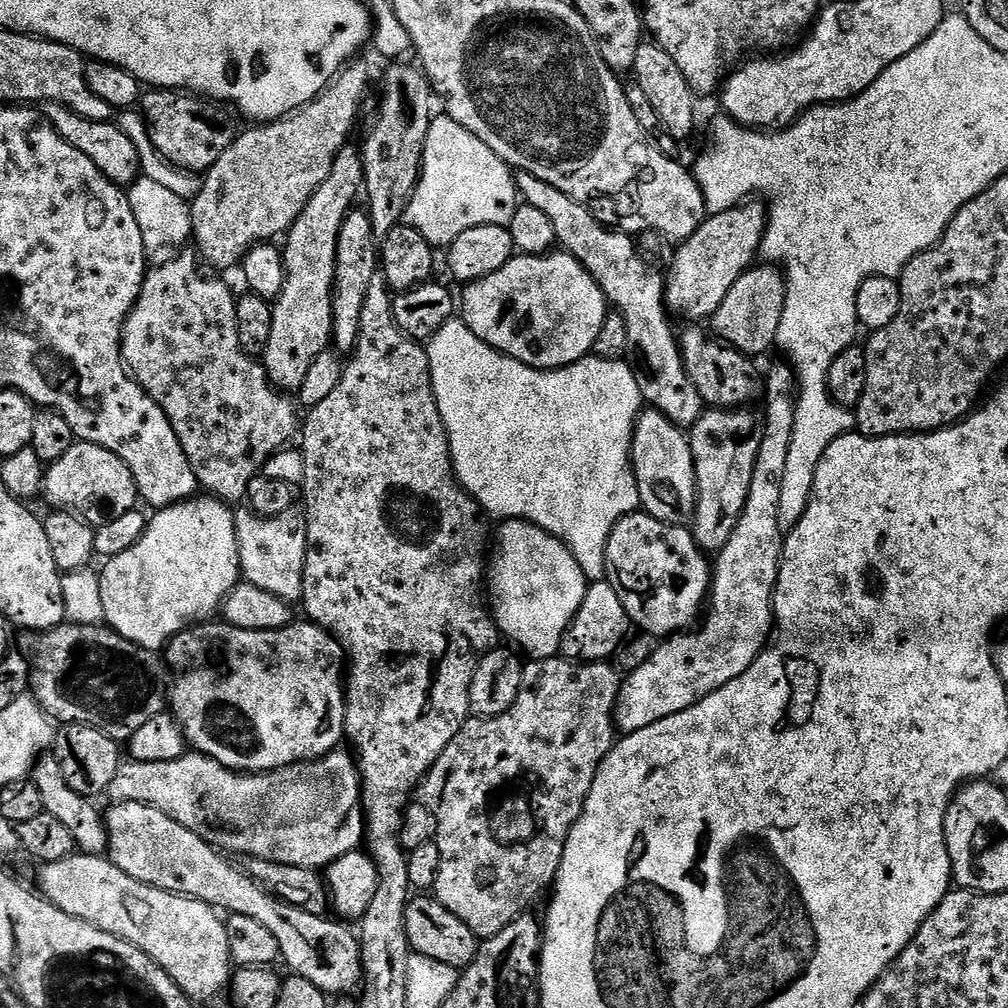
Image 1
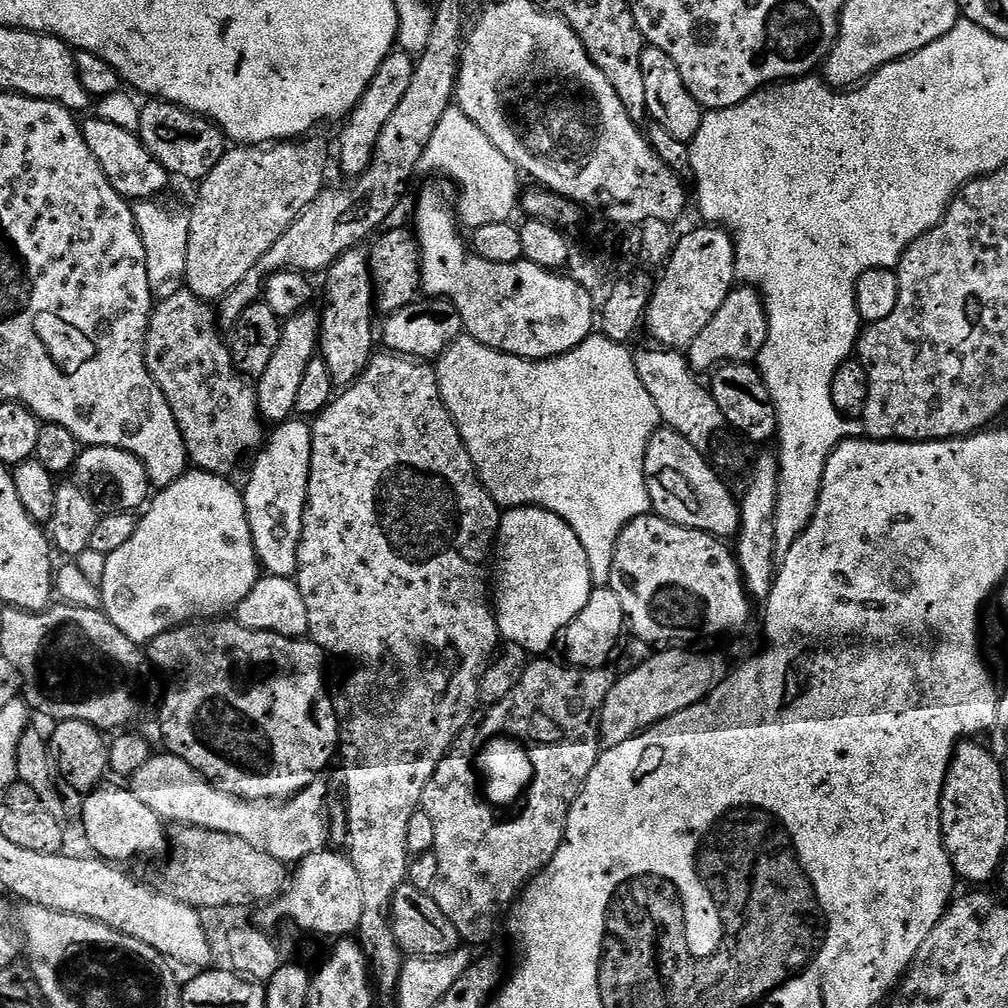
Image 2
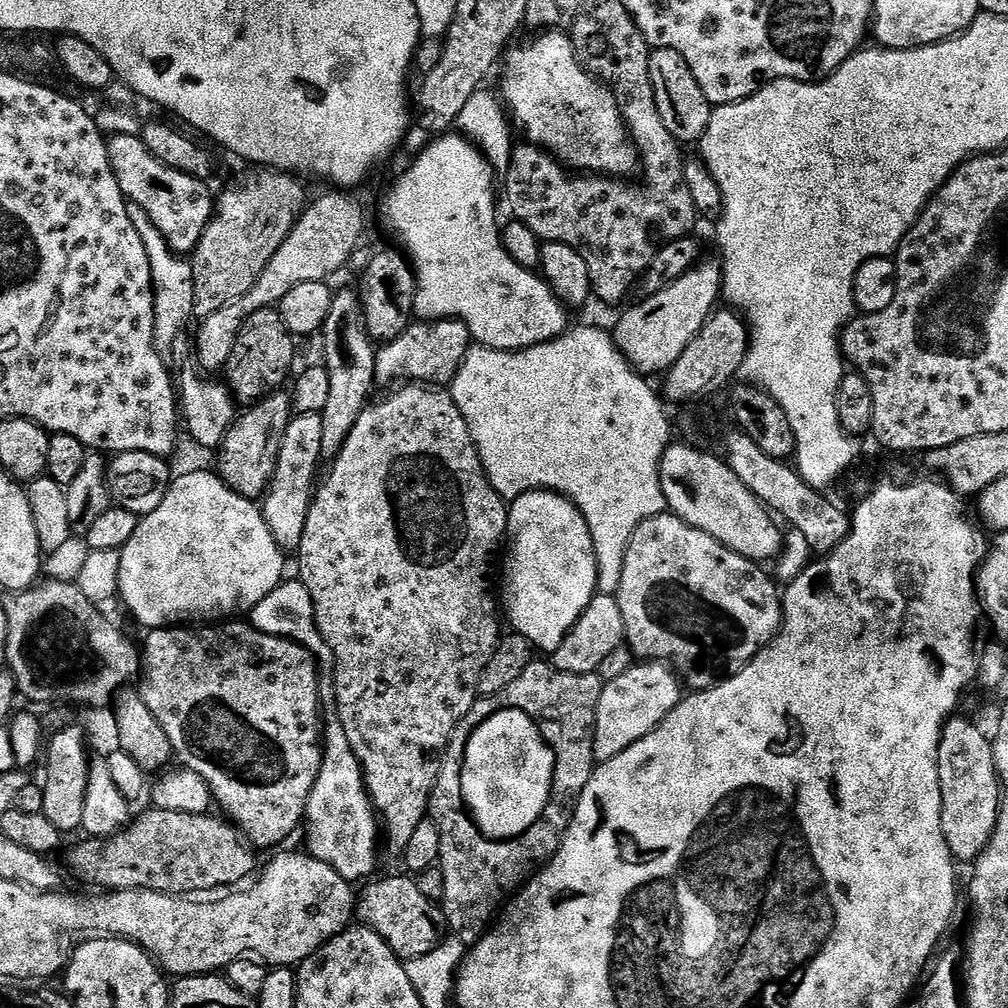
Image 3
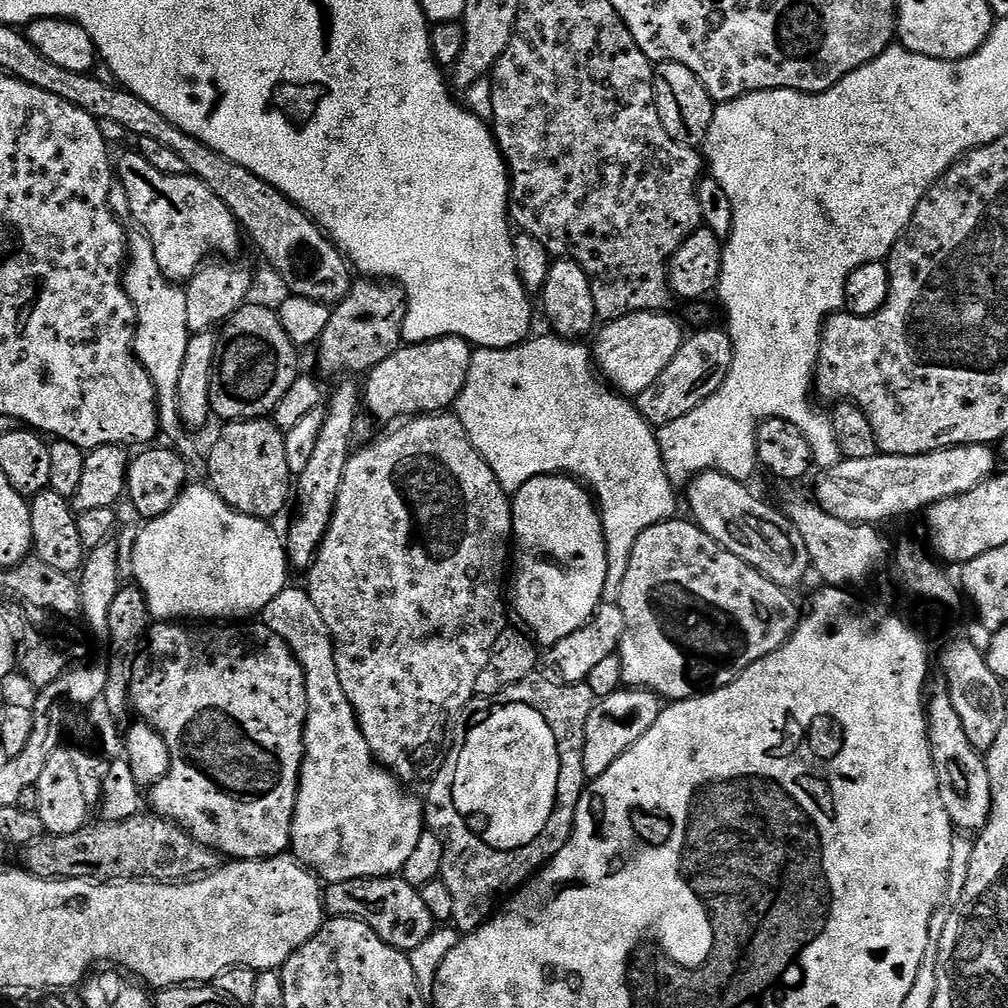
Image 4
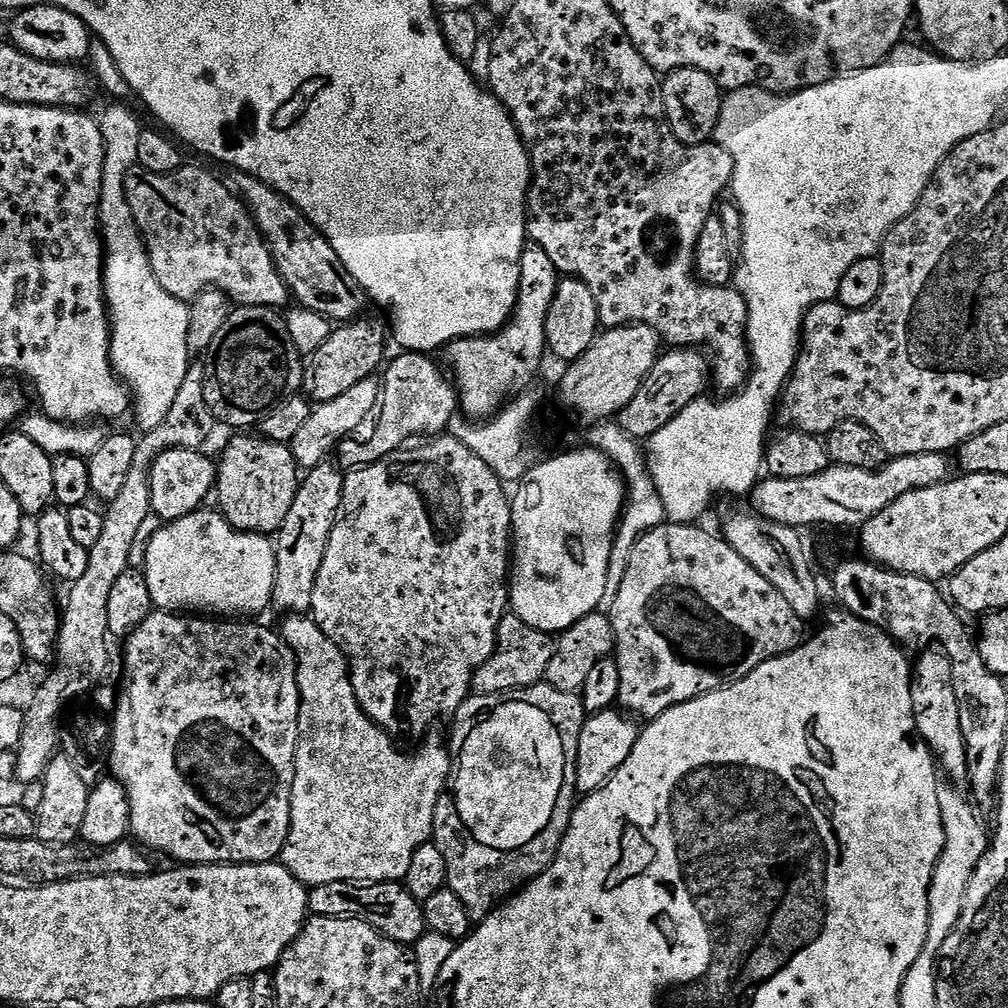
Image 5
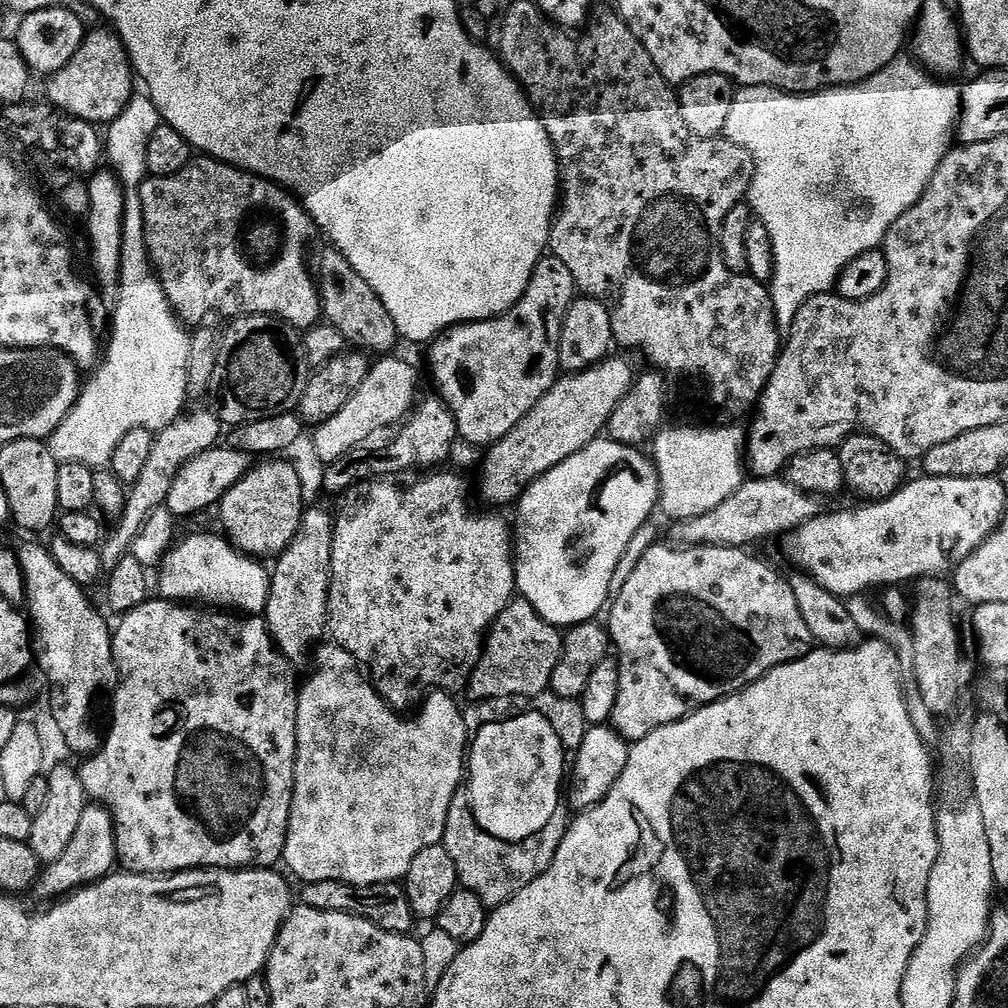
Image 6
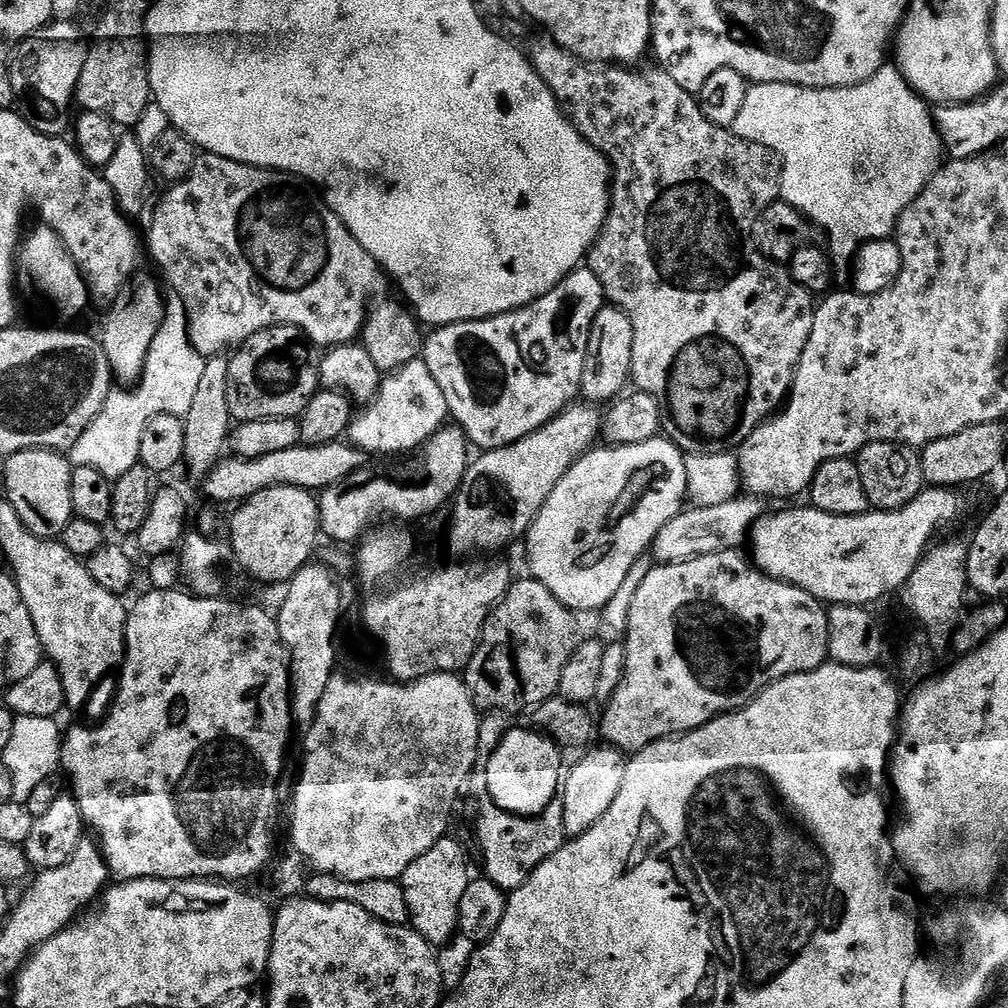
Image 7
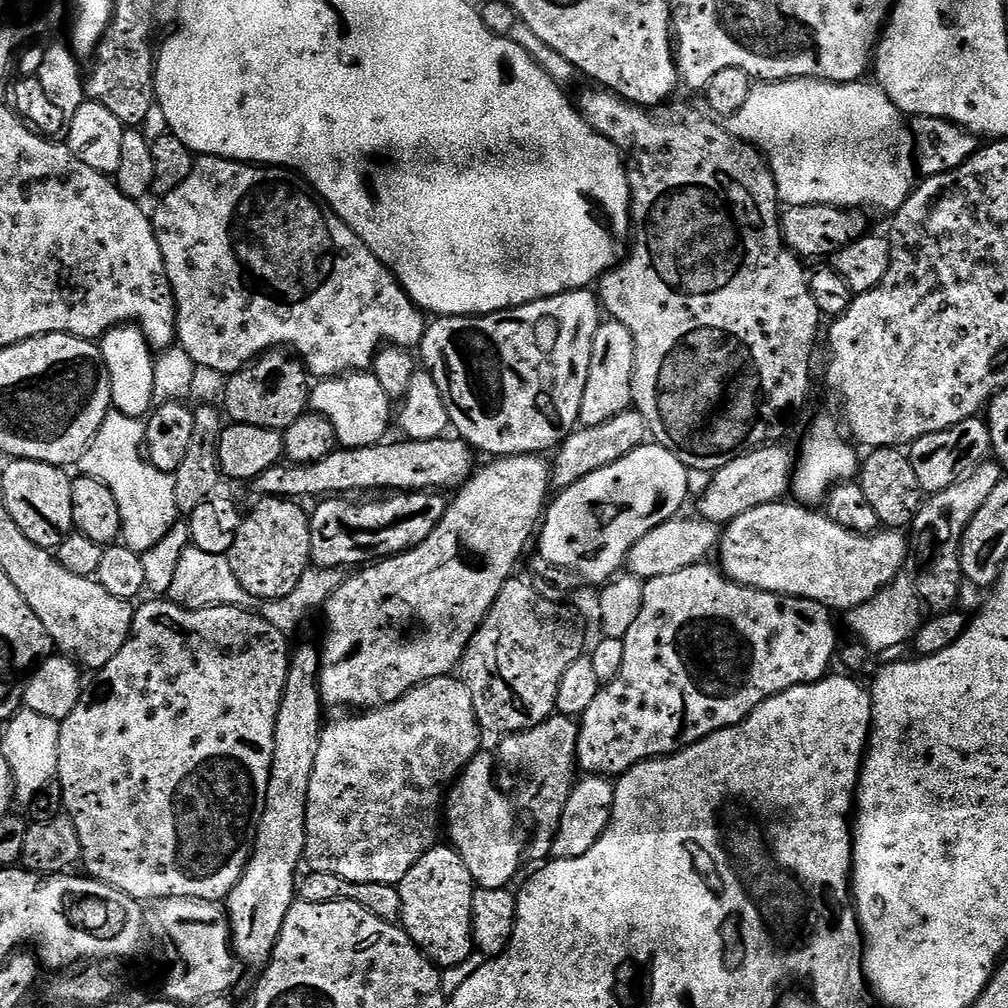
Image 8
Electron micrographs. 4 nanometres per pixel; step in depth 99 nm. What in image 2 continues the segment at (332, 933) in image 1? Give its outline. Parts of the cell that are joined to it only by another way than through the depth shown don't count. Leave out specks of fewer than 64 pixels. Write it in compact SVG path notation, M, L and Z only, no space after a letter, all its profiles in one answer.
M101 786L95 788L83 804L79 805L80 824L84 827L84 836L88 839L88 844L93 848L95 855L99 859L109 862L120 862L116 860L136 860L139 856L156 856L160 851L163 853L169 847L170 836L166 831L156 832L162 827L162 821L159 816L150 810L140 799L134 798L134 794L127 788L107 788Z

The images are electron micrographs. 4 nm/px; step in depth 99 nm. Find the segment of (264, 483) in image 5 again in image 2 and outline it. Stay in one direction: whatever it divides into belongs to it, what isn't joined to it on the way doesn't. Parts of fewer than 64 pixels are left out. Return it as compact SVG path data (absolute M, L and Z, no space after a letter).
M314 310L299 312L297 316L289 316L283 321L278 338L278 346L266 370L255 381L256 401L261 417L269 425L283 424L297 415L296 403L298 390L302 386L302 377L306 375L306 366L317 359L320 343L320 312Z

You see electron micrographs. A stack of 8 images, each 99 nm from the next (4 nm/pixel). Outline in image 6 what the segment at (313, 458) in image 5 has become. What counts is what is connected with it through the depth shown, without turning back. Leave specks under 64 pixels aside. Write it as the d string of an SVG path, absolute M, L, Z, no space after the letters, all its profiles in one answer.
M388 354L371 365L358 390L326 422L315 425L312 436L312 448L316 451L316 456L321 460L321 465L327 466L339 456L346 456L357 451L356 448L371 432L376 432L379 428L388 428L399 425L411 413L417 403L416 396L416 372L404 360L399 360L396 354Z

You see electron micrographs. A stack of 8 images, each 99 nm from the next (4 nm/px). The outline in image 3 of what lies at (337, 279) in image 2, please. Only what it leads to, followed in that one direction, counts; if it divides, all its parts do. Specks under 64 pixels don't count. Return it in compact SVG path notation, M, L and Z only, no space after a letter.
M355 291L339 292L333 295L330 312L326 314L318 340L324 343L322 363L330 374L330 390L326 393L326 406L320 412L322 418L321 457L332 458L346 442L348 432L360 417L360 411L373 399L372 387L377 387L376 350L377 345L364 329L364 318L360 300Z

